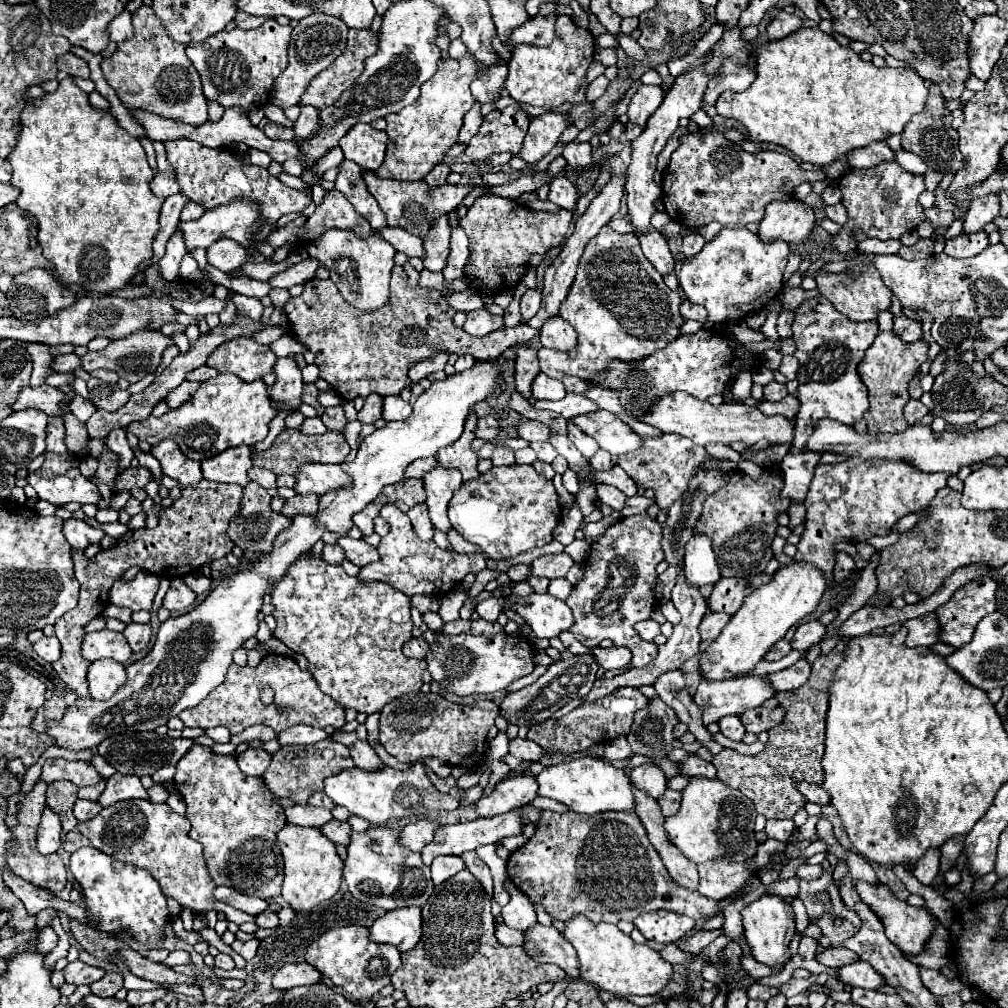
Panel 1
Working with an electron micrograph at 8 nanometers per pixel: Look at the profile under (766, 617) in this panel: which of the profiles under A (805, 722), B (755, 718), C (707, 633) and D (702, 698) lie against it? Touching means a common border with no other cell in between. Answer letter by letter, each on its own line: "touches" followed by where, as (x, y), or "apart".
A: apart
B: apart
C: touches (722, 628)
D: touches (725, 679)

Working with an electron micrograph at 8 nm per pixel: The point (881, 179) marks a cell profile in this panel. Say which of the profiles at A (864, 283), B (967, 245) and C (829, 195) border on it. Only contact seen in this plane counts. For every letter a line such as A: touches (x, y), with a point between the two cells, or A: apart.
A: apart
B: apart
C: touches (840, 192)

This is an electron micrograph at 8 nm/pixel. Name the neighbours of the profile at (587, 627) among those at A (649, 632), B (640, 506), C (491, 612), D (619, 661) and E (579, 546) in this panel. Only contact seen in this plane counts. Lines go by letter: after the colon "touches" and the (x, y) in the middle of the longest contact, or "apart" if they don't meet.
A: touches (638, 633)
B: touches (635, 514)
C: apart
D: touches (626, 648)
E: touches (588, 555)

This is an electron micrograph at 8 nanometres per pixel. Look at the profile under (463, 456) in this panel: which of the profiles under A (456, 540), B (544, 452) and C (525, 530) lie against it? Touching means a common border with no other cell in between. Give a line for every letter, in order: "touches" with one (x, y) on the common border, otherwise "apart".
A: apart
B: apart
C: touches (472, 479)

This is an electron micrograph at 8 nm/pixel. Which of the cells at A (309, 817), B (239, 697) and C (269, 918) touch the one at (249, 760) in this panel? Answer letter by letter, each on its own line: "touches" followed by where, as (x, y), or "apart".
A: apart
B: apart
C: apart

